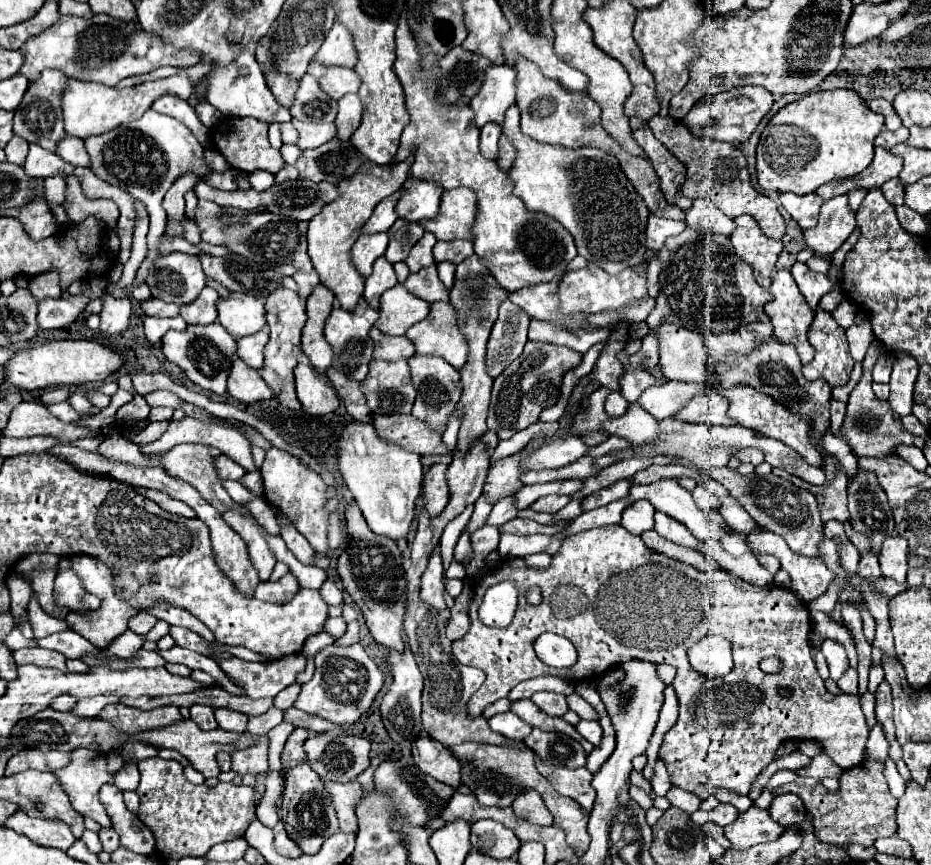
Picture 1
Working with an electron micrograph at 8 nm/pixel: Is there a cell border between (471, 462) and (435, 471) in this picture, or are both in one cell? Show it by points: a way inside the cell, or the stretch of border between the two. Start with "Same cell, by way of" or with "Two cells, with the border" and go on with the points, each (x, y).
Two cells, with the border (431, 518), (440, 515), (450, 500), (450, 490), (446, 481), (447, 466)

